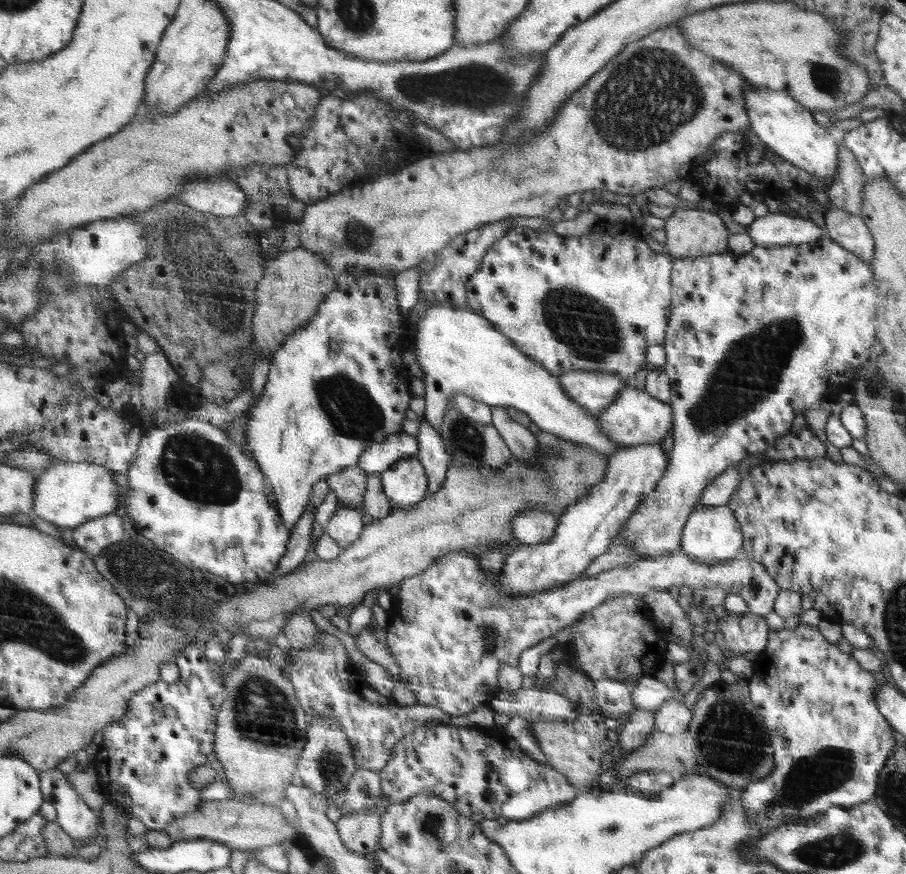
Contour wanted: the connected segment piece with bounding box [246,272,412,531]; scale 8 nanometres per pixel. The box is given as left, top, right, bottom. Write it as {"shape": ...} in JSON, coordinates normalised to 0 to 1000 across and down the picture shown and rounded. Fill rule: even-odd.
{"shape":[[[375,314],[371,322],[371,332],[362,338],[361,344],[352,350],[348,363],[336,373],[332,373],[326,381],[317,387],[309,395],[298,415],[298,426],[291,442],[290,450],[285,454],[281,463],[275,469],[276,483],[274,483],[274,511],[276,511],[277,522],[287,533],[290,542],[296,547],[299,559],[304,562],[304,569],[308,574],[308,584],[312,589],[312,597],[318,606],[325,605],[329,600],[338,577],[342,574],[344,556],[353,551],[353,547],[374,541],[377,537],[395,532],[396,524],[402,519],[409,508],[417,508],[427,503],[433,497],[444,493],[444,483],[448,481],[448,469],[453,460],[453,449],[450,449],[450,436],[455,430],[448,424],[443,405],[446,394],[449,390],[442,388],[442,382],[446,375],[446,358],[440,349],[439,332],[436,328],[435,314],[409,314],[408,316],[396,316],[389,314]]]}

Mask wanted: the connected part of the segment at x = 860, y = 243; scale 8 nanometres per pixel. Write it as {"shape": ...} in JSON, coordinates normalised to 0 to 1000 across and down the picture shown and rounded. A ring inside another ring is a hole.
{"shape":[[[916,239],[909,248],[916,273],[962,304],[962,295],[966,294],[965,270],[950,248],[927,239]]]}

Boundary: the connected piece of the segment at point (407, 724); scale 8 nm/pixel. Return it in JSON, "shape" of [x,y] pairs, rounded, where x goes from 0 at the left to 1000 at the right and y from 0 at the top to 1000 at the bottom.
{"shape":[[[364,722],[350,723],[350,735],[342,744],[326,744],[322,743],[323,759],[316,768],[318,776],[326,786],[326,793],[329,795],[331,809],[340,817],[340,822],[362,822],[364,826],[371,826],[375,830],[375,835],[383,842],[384,849],[387,850],[389,863],[393,871],[395,881],[408,881],[408,883],[418,884],[426,880],[432,867],[435,866],[436,858],[442,849],[450,842],[458,839],[459,834],[464,833],[466,826],[481,822],[488,828],[493,828],[498,822],[492,818],[485,809],[457,805],[456,808],[439,808],[430,797],[417,796],[417,803],[404,803],[404,799],[400,796],[400,792],[395,787],[386,787],[386,769],[384,764],[384,751],[382,751],[382,740],[373,728],[365,725]]]}

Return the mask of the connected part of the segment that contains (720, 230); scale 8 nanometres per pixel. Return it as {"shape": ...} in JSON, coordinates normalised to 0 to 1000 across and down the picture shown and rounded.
{"shape":[[[746,239],[734,253],[734,285],[747,297],[806,288],[804,272],[808,270],[808,263],[805,263],[804,254],[799,254],[799,249],[795,249],[790,244],[777,239]]]}

